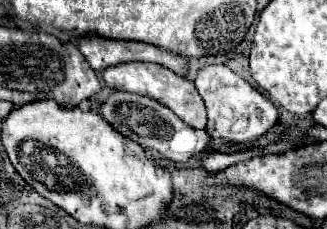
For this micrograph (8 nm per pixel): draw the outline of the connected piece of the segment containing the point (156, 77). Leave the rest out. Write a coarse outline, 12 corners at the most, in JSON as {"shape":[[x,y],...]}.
{"shape":[[147,62],[103,72],[113,90],[149,96],[191,128],[207,114],[191,80]]}

